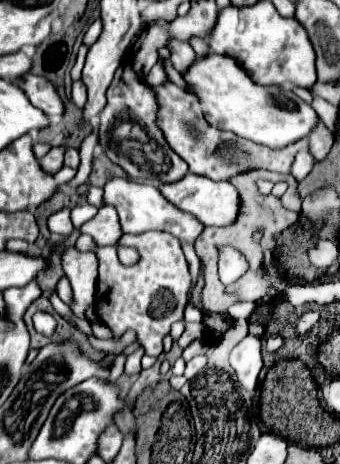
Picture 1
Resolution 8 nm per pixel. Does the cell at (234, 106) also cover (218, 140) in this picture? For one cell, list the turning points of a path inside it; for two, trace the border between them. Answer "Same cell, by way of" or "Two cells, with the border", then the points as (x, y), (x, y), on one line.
Two cells, with the border (189, 89), (200, 98), (208, 123), (218, 129), (232, 131), (232, 133), (244, 139), (265, 145), (273, 150), (284, 150), (288, 145), (308, 138)

